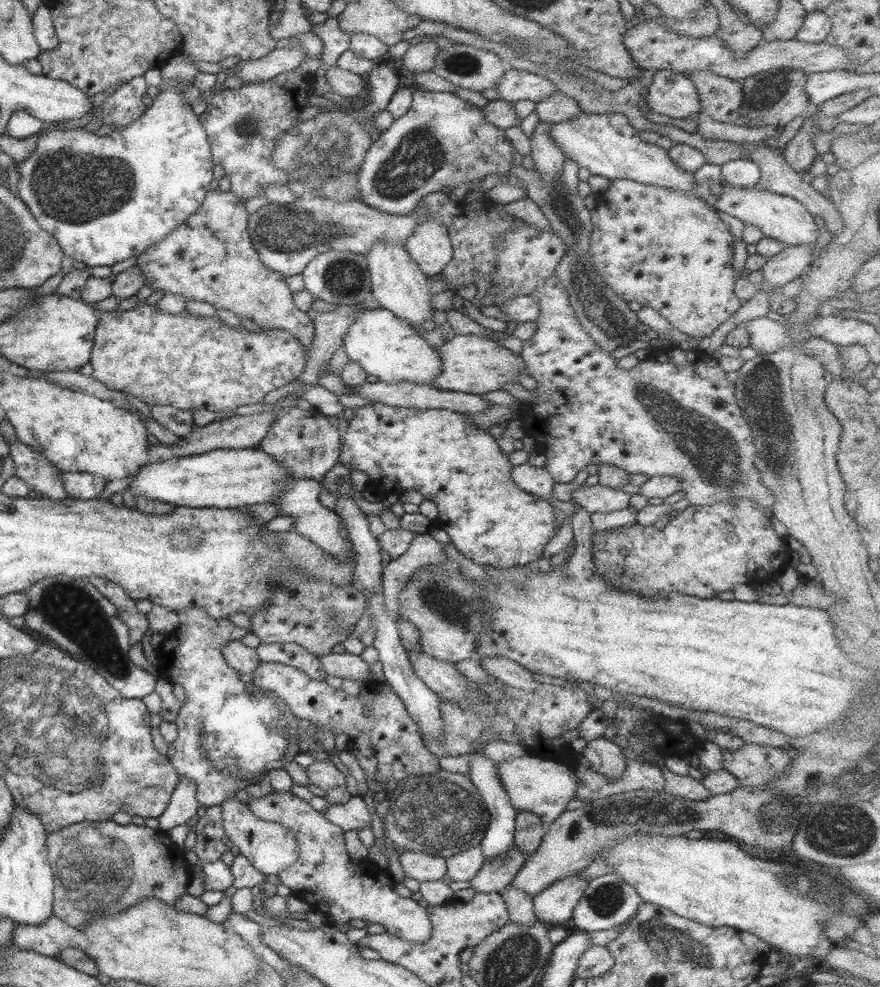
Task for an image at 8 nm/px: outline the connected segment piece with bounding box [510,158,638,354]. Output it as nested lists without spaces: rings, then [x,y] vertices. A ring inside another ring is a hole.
[[[565,158],[562,170],[558,170],[558,178],[550,184],[546,184],[538,172],[527,170],[522,165],[512,165],[510,175],[526,182],[527,197],[532,198],[540,207],[550,222],[552,232],[556,233],[566,246],[566,253],[558,262],[555,275],[564,285],[570,307],[576,311],[582,329],[588,333],[588,337],[596,341],[600,349],[611,354],[618,346],[625,346],[636,340],[638,318],[636,312],[628,307],[626,300],[622,300],[610,289],[606,280],[596,272],[592,257],[589,256],[590,239],[595,226],[591,221],[591,210],[586,207],[584,198],[578,196],[578,183],[581,181],[579,168],[572,158]]]

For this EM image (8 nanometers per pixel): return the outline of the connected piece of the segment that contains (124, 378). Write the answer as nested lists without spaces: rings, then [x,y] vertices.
[[[139,305],[130,310],[111,310],[100,311],[96,310],[98,314],[98,324],[95,332],[94,346],[92,347],[90,363],[93,368],[92,376],[105,384],[110,390],[122,391],[125,394],[133,394],[148,404],[151,408],[154,405],[173,406],[174,408],[190,411],[192,409],[206,409],[212,412],[219,412],[224,410],[230,412],[237,409],[239,406],[246,406],[247,404],[256,404],[262,402],[266,394],[276,390],[290,382],[294,382],[302,371],[306,369],[306,354],[304,354],[304,345],[289,332],[282,330],[260,330],[259,333],[248,331],[245,328],[232,328],[226,324],[221,323],[221,320],[214,320],[214,318],[196,318],[192,316],[187,309],[181,310],[177,314],[170,314],[160,310],[155,305]]]

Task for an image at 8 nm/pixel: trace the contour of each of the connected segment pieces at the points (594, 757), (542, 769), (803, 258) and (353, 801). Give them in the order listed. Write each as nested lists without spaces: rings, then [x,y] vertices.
[[[604,737],[588,741],[582,756],[590,762],[594,774],[606,777],[610,782],[622,778],[627,763],[622,748]]]
[[[524,755],[510,758],[497,764],[498,778],[504,790],[510,796],[510,802],[517,811],[530,812],[552,824],[558,816],[566,811],[566,806],[576,795],[578,780],[570,768],[570,764],[558,763],[553,760],[544,760],[538,757]]]
[[[806,244],[787,246],[775,257],[769,257],[760,271],[764,274],[764,282],[768,286],[784,287],[787,282],[801,277],[811,264],[813,249]]]
[[[359,794],[352,796],[346,804],[328,802],[323,815],[326,820],[339,826],[344,833],[350,830],[361,830],[366,828],[368,823],[372,824],[371,813]]]

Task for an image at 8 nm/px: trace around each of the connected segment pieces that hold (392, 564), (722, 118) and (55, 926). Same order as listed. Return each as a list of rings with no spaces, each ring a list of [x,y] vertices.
[[[429,533],[417,534],[408,550],[397,559],[388,559],[382,572],[384,609],[398,617],[399,595],[404,584],[420,566],[449,561],[444,550]]]
[[[706,70],[687,75],[696,87],[703,118],[747,127],[744,118],[739,114],[744,98],[742,82]]]
[[[53,914],[44,920],[44,924],[16,923],[13,945],[43,956],[56,957],[65,948],[83,948],[88,942],[80,928],[68,925]]]

